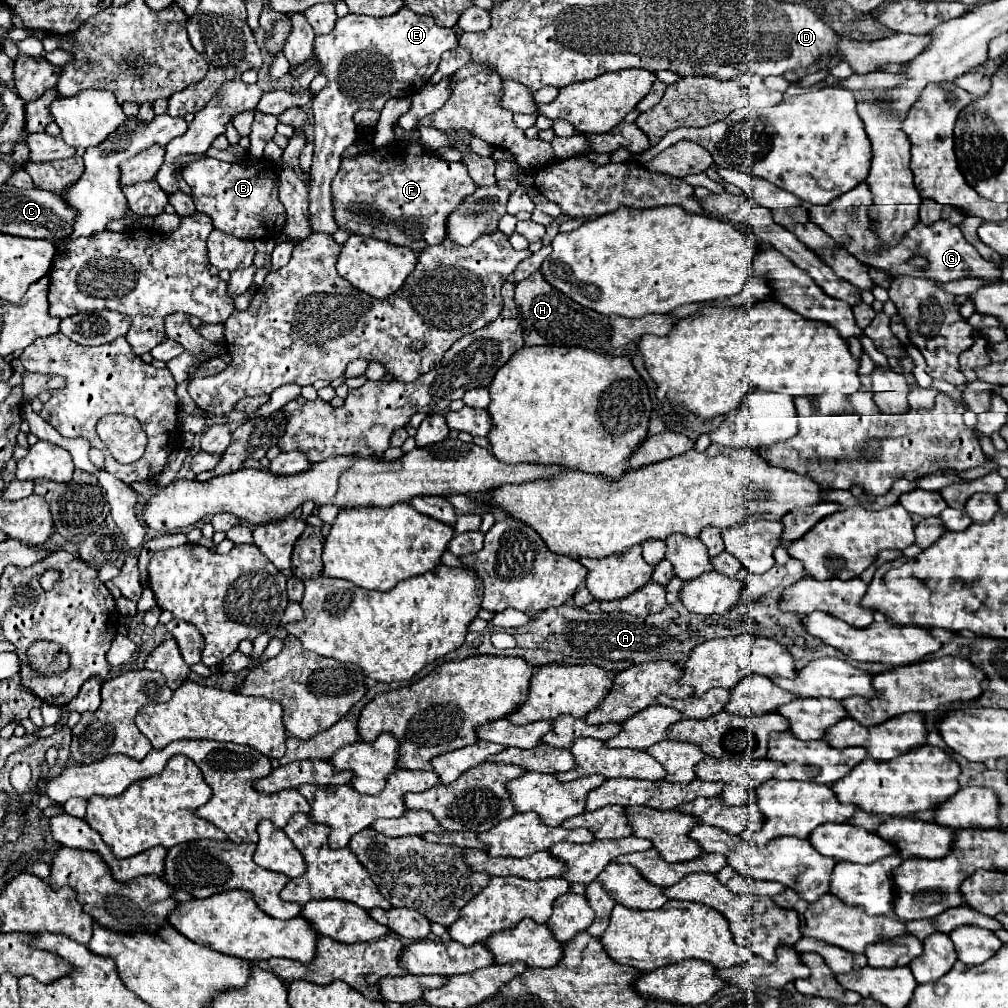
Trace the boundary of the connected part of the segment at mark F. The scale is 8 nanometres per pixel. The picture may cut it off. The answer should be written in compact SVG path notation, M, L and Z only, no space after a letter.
M392 141L374 153L362 153L350 159L342 159L340 171L332 181L332 207L334 221L338 229L350 235L374 237L392 245L408 247L412 251L422 251L430 245L440 245L446 239L448 215L458 209L458 205L476 191L472 177L464 163L442 161L436 153L426 149L420 141Z

